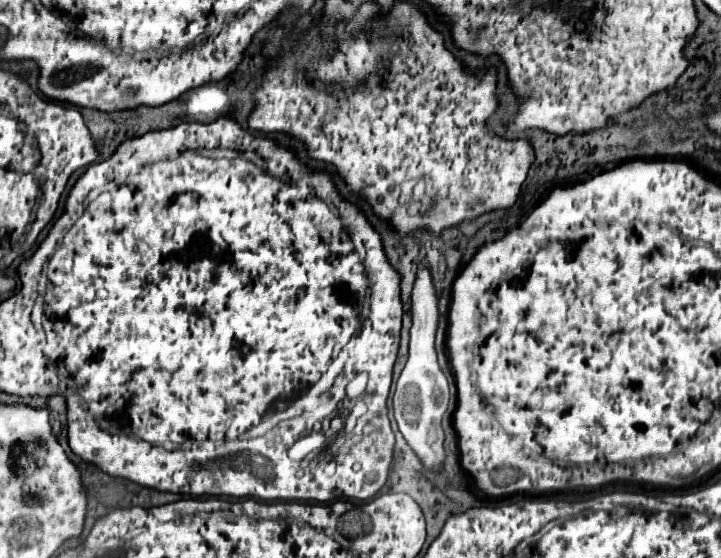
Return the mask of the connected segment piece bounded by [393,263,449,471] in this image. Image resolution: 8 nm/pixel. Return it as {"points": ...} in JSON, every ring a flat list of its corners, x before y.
{"points":[[419,263,413,291,411,291,411,341,409,341,409,359,397,381,393,395,393,417,399,423,399,431,413,451,421,457,423,465,431,471,439,471,443,465,443,429,441,417,449,403,449,387,443,371,439,369,435,355,435,331,439,323,439,299,435,293,433,277,427,263]]}

